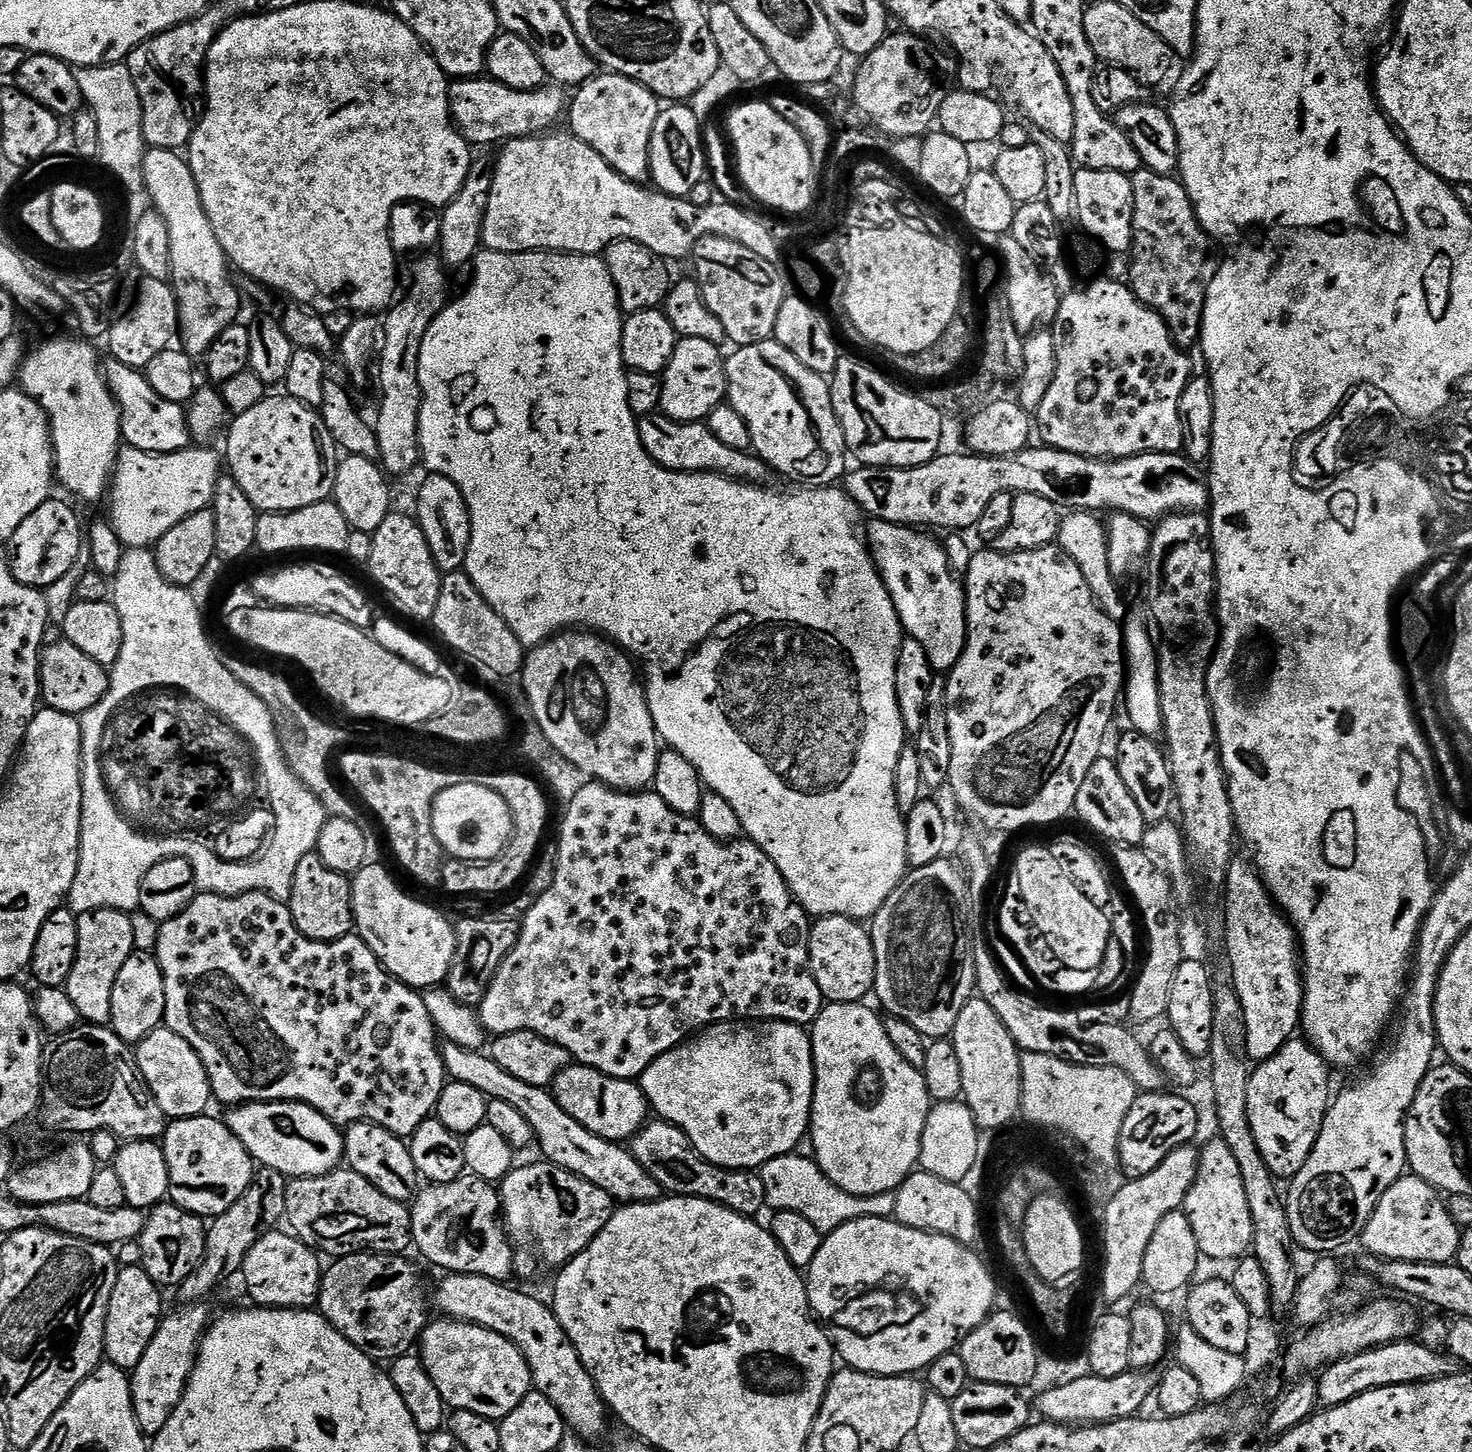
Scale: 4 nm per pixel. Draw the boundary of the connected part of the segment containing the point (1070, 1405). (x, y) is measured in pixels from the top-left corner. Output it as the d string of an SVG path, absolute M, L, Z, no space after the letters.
M1129 1370L1118 1374L1118 1378L1098 1378L1083 1374L1076 1381L1066 1382L1054 1389L1039 1393L1035 1411L1040 1412L1045 1421L1069 1426L1089 1424L1109 1424L1115 1420L1135 1417L1136 1412L1148 1399L1153 1399L1158 1388L1158 1376L1152 1370Z

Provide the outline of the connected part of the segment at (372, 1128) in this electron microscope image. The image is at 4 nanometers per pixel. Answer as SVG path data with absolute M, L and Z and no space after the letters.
M363 1122L347 1125L344 1132L344 1160L351 1171L362 1174L362 1178L378 1186L386 1198L408 1202L418 1191L418 1173L408 1144L382 1126Z

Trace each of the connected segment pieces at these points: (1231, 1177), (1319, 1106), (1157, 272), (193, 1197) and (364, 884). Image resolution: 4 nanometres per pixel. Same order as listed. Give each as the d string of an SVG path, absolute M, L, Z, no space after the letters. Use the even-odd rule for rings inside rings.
M1223 1138L1208 1141L1200 1148L1198 1174L1194 1178L1194 1186L1190 1186L1190 1194L1186 1194L1182 1211L1190 1226L1194 1226L1194 1238L1198 1238L1201 1257L1235 1262L1251 1249L1254 1222L1250 1218L1250 1205L1246 1203L1246 1185L1242 1182L1242 1173L1238 1170L1234 1153Z
M1292 1038L1269 1060L1257 1063L1251 1069L1246 1094L1250 1130L1254 1130L1254 1142L1258 1142L1258 1150L1262 1150L1262 1158L1266 1158L1266 1166L1270 1166L1270 1170L1277 1178L1296 1176L1298 1170L1306 1166L1306 1158L1310 1158L1310 1150L1314 1150L1314 1142L1318 1142L1318 1134L1322 1130L1324 1115L1328 1113L1330 1103L1328 1072L1330 1073L1330 1065L1304 1038Z
M1141 166L1131 177L1134 190L1134 222L1130 249L1132 269L1129 270L1127 279L1130 281L1132 293L1161 316L1179 348L1195 349L1200 343L1206 294L1210 290L1210 282L1214 282L1216 271L1220 269L1221 253L1207 230L1198 222L1188 192L1175 175L1163 176Z
M212 1114L191 1116L185 1120L172 1120L165 1127L162 1147L166 1166L170 1174L168 1195L171 1203L182 1210L193 1212L201 1218L221 1216L254 1179L254 1161L252 1155L242 1146L242 1142L223 1119L215 1120Z
M369 862L351 877L352 881L352 919L354 921L355 931L358 933L361 940L366 942L366 946L370 946L370 950L379 958L380 965L387 970L394 978L398 978L408 988L414 988L417 990L425 990L427 988L434 988L443 985L448 979L448 971L450 966L454 962L454 950L456 949L456 930L453 921L447 920L442 913L436 908L431 908L428 904L423 904L420 900L415 900L412 896L407 896L402 889L396 885L396 880L383 868L380 864L375 862Z

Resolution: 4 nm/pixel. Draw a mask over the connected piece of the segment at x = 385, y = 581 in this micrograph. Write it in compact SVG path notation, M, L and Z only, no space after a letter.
M393 510L388 513L386 522L371 533L371 538L372 549L366 571L376 579L377 586L385 588L414 619L431 621L438 606L442 573L434 562L434 555L416 516Z

